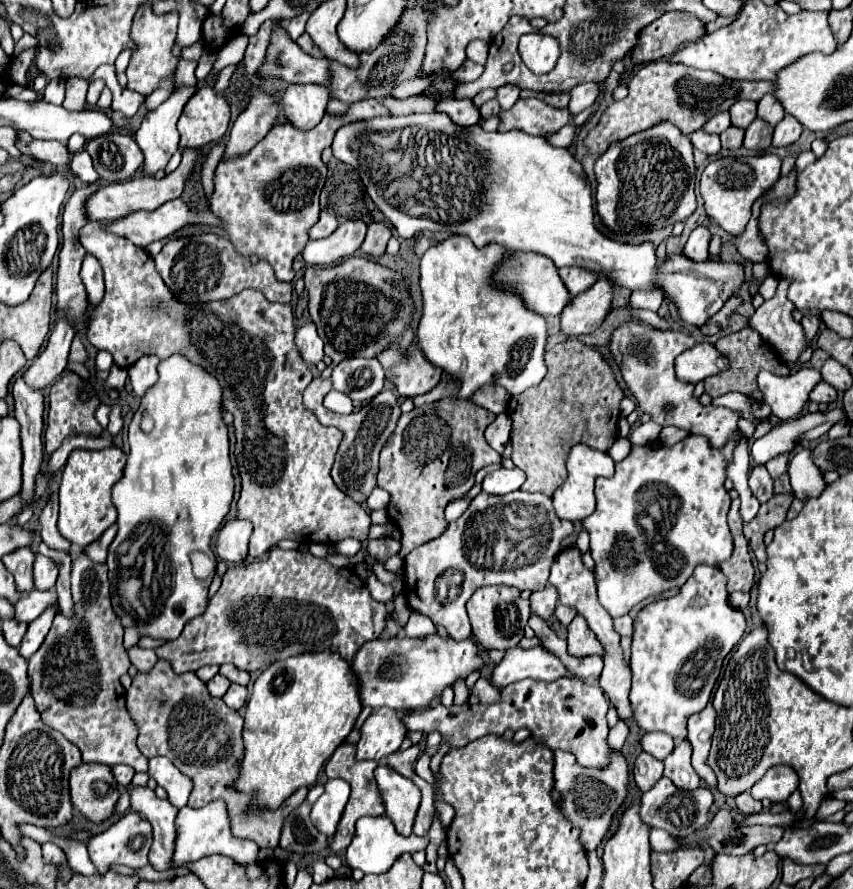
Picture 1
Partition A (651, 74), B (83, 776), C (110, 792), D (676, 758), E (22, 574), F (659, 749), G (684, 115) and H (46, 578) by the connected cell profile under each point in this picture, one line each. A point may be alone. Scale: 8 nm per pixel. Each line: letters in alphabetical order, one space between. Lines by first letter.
A G
B C
D
E
F
H

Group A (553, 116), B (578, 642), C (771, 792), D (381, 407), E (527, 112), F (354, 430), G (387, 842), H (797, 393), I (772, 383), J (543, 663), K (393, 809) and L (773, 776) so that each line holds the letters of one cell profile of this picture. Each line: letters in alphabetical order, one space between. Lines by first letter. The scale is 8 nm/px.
A E
B
C L
D F
G
H I
J
K

